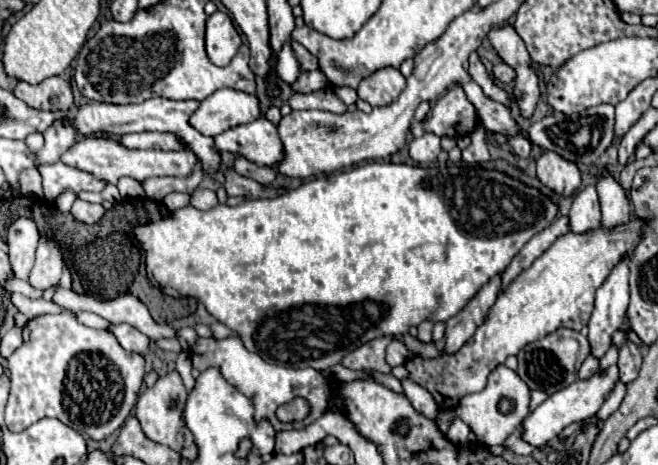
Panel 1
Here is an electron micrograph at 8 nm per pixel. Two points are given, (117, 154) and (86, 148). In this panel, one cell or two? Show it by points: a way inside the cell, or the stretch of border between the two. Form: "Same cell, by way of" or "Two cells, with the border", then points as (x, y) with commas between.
Same cell, by way of (102, 151)

